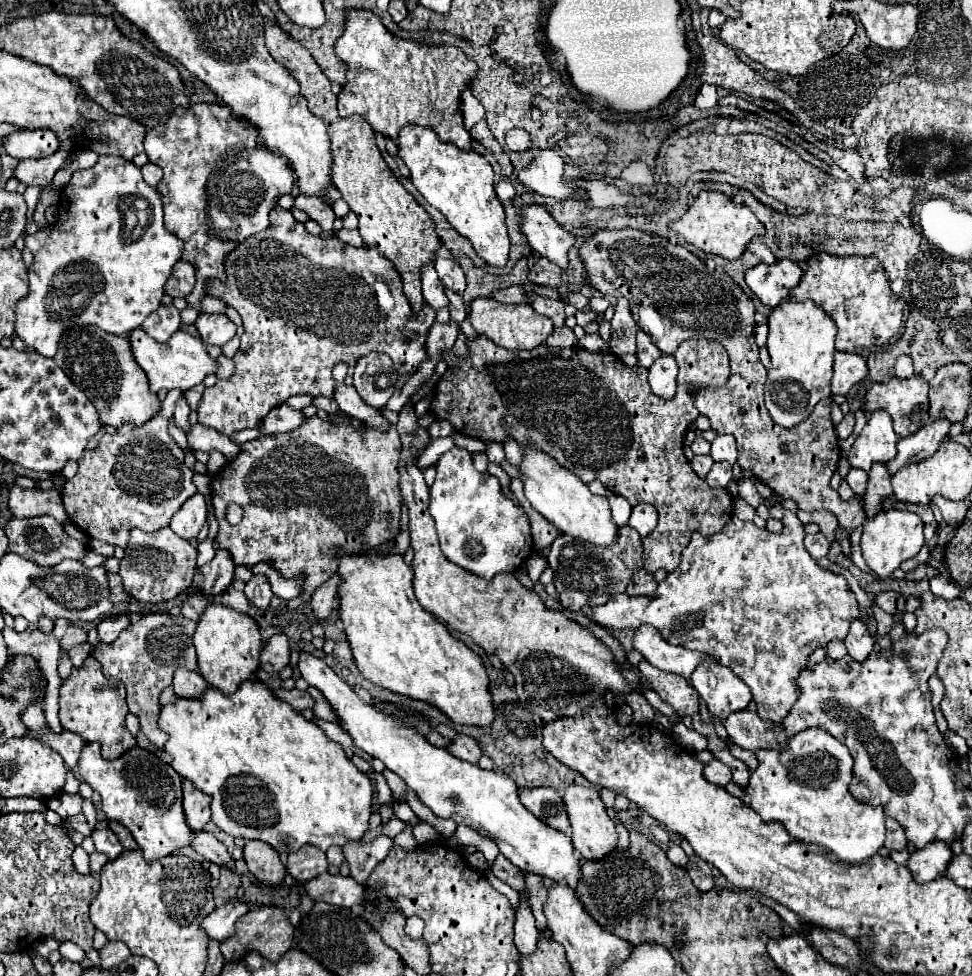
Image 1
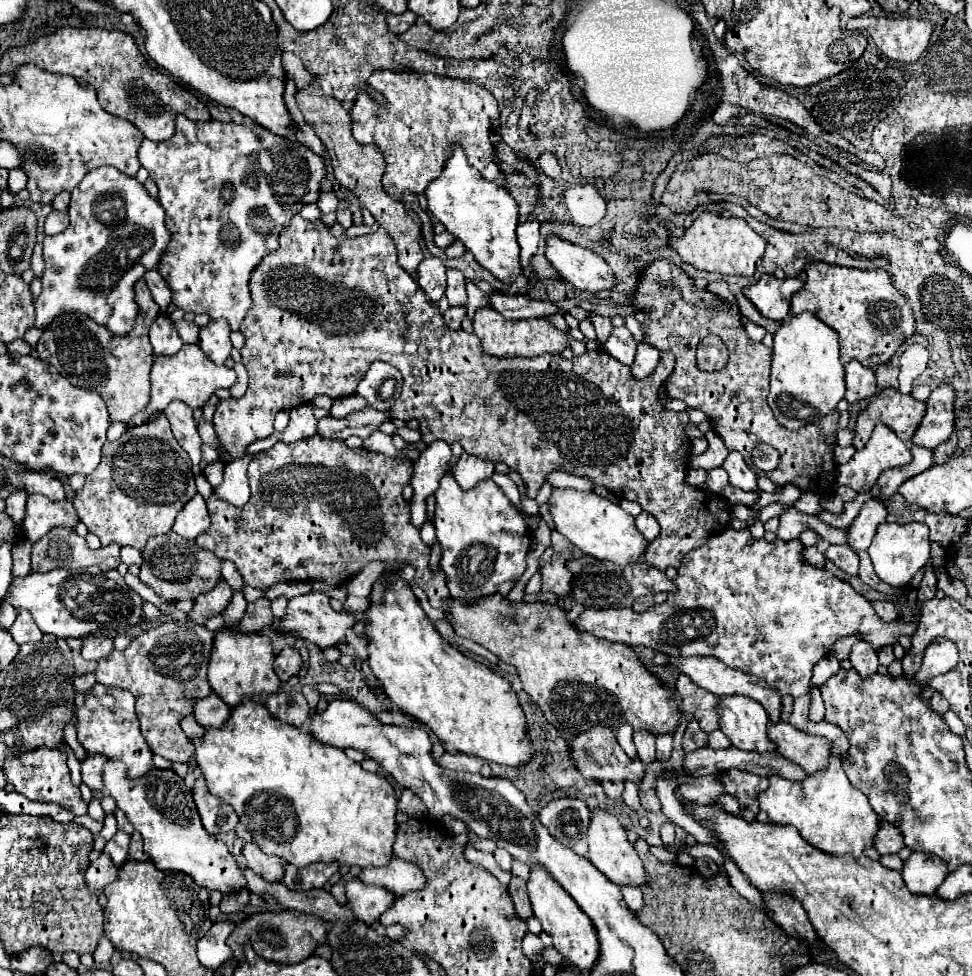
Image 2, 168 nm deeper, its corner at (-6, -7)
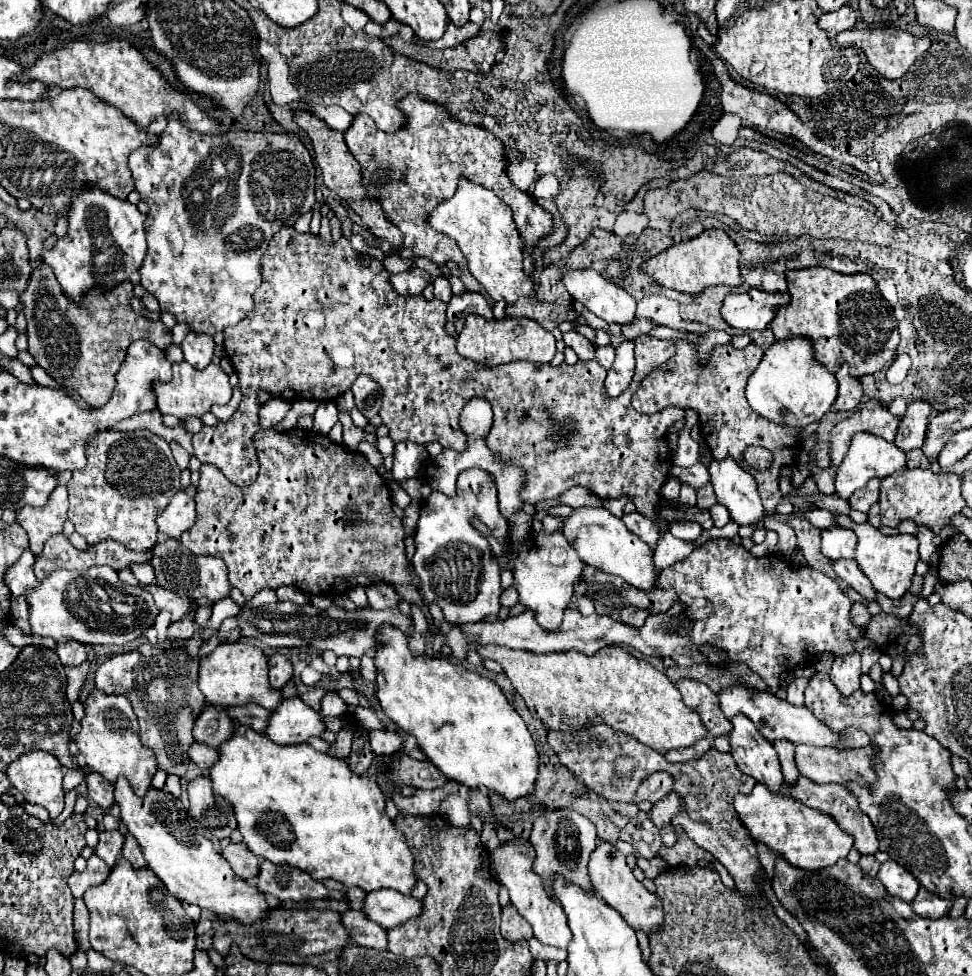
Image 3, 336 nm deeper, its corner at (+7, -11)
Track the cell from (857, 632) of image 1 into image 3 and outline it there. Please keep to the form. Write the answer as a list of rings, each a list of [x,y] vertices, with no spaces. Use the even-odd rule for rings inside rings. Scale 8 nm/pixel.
[[[849,653],[843,657],[835,657],[833,669],[831,669],[831,681],[843,695],[851,695],[859,689],[859,677],[861,677],[861,655]]]

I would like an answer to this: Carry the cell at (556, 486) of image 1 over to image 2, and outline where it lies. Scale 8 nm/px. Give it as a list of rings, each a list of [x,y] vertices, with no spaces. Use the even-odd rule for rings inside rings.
[[[552,487],[552,495],[548,499],[550,515],[554,519],[556,531],[562,533],[568,541],[572,541],[582,553],[592,555],[596,559],[608,559],[616,565],[626,567],[632,561],[638,561],[644,553],[646,539],[638,533],[634,525],[634,517],[624,513],[616,503],[596,493],[584,493],[576,489],[560,489]]]

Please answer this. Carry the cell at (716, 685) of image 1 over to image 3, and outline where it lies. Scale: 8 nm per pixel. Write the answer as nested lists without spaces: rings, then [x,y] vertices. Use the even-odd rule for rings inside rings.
[[[745,715],[733,717],[731,723],[731,755],[741,773],[753,777],[757,783],[767,785],[773,793],[779,793],[779,785],[783,785],[783,775],[773,745],[761,737],[751,719],[747,719]]]

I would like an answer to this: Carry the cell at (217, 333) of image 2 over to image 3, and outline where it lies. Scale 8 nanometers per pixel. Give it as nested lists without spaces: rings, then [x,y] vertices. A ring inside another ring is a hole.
[[[187,333],[187,337],[181,343],[185,361],[189,365],[193,365],[195,369],[205,369],[211,359],[213,359],[213,337],[209,335],[195,335],[195,333]]]

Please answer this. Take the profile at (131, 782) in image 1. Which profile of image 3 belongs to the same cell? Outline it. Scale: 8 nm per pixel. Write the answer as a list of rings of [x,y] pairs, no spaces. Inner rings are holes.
[[[119,777],[115,785],[115,803],[121,807],[121,821],[139,841],[149,869],[177,899],[199,905],[203,911],[213,915],[227,915],[243,925],[267,919],[271,907],[265,901],[265,895],[257,887],[235,877],[231,865],[213,849],[213,843],[197,833],[195,823],[185,811],[181,799],[173,797],[167,789],[149,789],[145,797],[137,797],[131,785]]]

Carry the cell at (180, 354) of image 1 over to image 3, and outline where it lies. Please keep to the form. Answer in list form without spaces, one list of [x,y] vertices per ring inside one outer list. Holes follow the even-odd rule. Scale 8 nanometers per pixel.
[[[181,361],[173,365],[173,379],[169,383],[155,383],[155,395],[157,409],[161,413],[169,413],[185,421],[187,417],[201,417],[213,405],[227,405],[231,399],[231,385],[229,375],[215,363],[211,363],[203,371],[197,371],[191,365],[187,365],[187,361]]]

